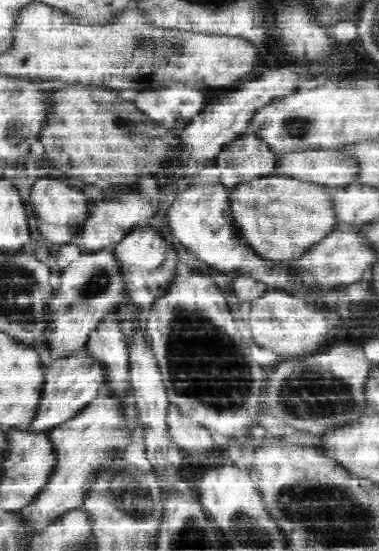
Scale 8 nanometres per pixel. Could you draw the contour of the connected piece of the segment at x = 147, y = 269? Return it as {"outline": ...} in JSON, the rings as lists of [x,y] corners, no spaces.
{"outline":[[[149,226],[130,231],[114,248],[128,283],[127,295],[136,307],[152,307],[187,271],[178,260],[174,245]]]}

